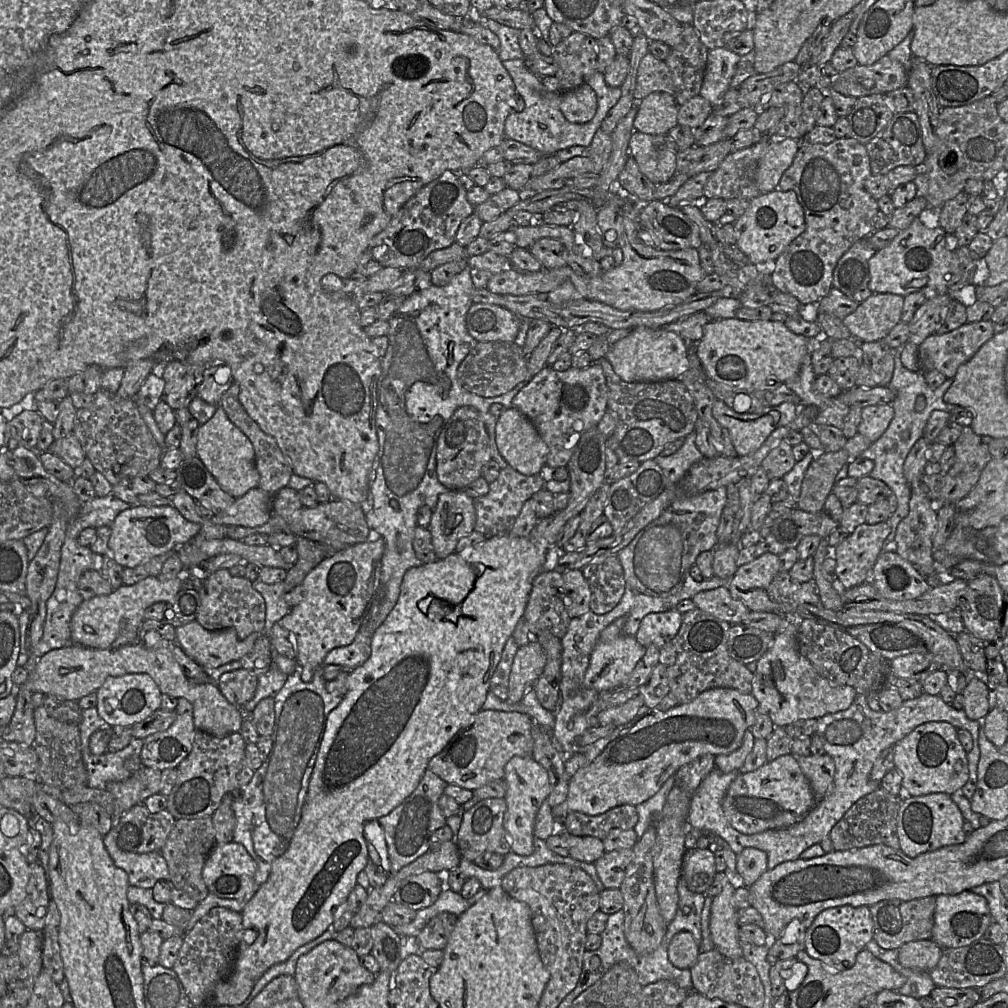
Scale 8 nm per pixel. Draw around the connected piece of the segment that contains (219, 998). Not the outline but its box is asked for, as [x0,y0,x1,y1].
[172,907,253,1006]

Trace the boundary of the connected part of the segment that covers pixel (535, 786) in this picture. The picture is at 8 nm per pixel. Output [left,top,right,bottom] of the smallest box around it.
[503,756,550,856]

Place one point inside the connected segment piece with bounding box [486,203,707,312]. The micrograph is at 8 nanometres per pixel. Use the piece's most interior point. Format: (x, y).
(648, 279)

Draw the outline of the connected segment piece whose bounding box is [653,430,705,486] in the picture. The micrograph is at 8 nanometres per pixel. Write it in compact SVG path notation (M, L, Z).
M691 432L683 446L670 456L659 455L653 460L663 469L667 478L667 486L677 485L686 475L692 465L701 461L705 456L696 445L696 432Z

